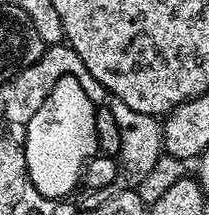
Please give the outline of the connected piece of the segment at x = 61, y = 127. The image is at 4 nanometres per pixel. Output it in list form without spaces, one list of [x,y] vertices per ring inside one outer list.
[[[72,75],[61,77],[26,131],[26,169],[34,188],[50,199],[68,198],[82,182],[84,167],[98,154],[97,107]]]

